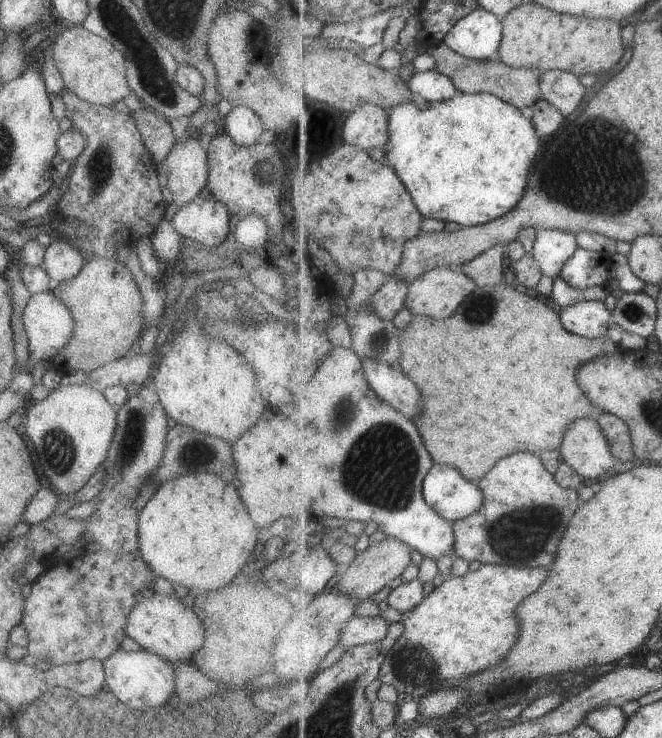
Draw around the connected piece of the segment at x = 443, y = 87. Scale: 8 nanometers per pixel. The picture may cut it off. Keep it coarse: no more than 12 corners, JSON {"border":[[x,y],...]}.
{"border":[[436,69],[414,73],[407,86],[426,102],[459,92]]}

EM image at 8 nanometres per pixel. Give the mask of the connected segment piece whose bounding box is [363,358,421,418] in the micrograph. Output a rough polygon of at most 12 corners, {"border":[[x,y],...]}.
{"border":[[375,358],[363,364],[369,384],[409,418],[421,392],[403,367]]}

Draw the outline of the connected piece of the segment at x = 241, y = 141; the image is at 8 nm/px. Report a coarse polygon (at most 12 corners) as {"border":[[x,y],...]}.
{"border":[[245,106],[232,107],[220,130],[239,146],[264,139],[259,116]]}

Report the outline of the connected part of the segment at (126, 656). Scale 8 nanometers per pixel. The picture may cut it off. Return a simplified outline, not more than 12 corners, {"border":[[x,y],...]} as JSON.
{"border":[[120,648],[102,660],[104,687],[145,711],[174,701],[171,661]]}

